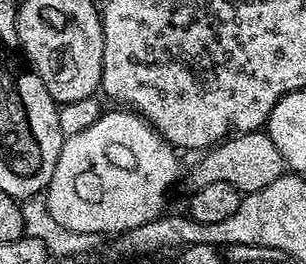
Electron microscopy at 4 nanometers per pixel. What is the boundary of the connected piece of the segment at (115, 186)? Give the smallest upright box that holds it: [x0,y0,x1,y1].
[45,110,179,234]

